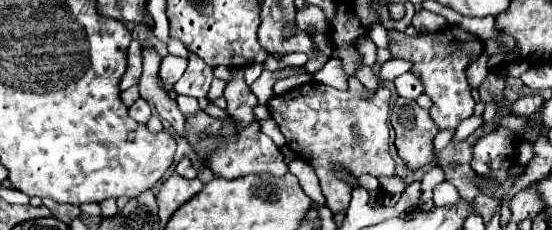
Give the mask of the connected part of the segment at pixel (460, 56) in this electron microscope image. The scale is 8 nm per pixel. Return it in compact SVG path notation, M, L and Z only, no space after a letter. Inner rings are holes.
M453 23L447 29L441 31L425 31L415 37L407 37L405 33L391 29L387 31L389 37L389 51L393 59L407 59L413 63L411 73L423 81L425 95L433 101L433 107L429 109L431 119L439 129L455 129L463 119L473 115L473 97L471 97L471 85L467 81L467 69L471 63L479 59L483 53L483 41L463 29L461 25Z

